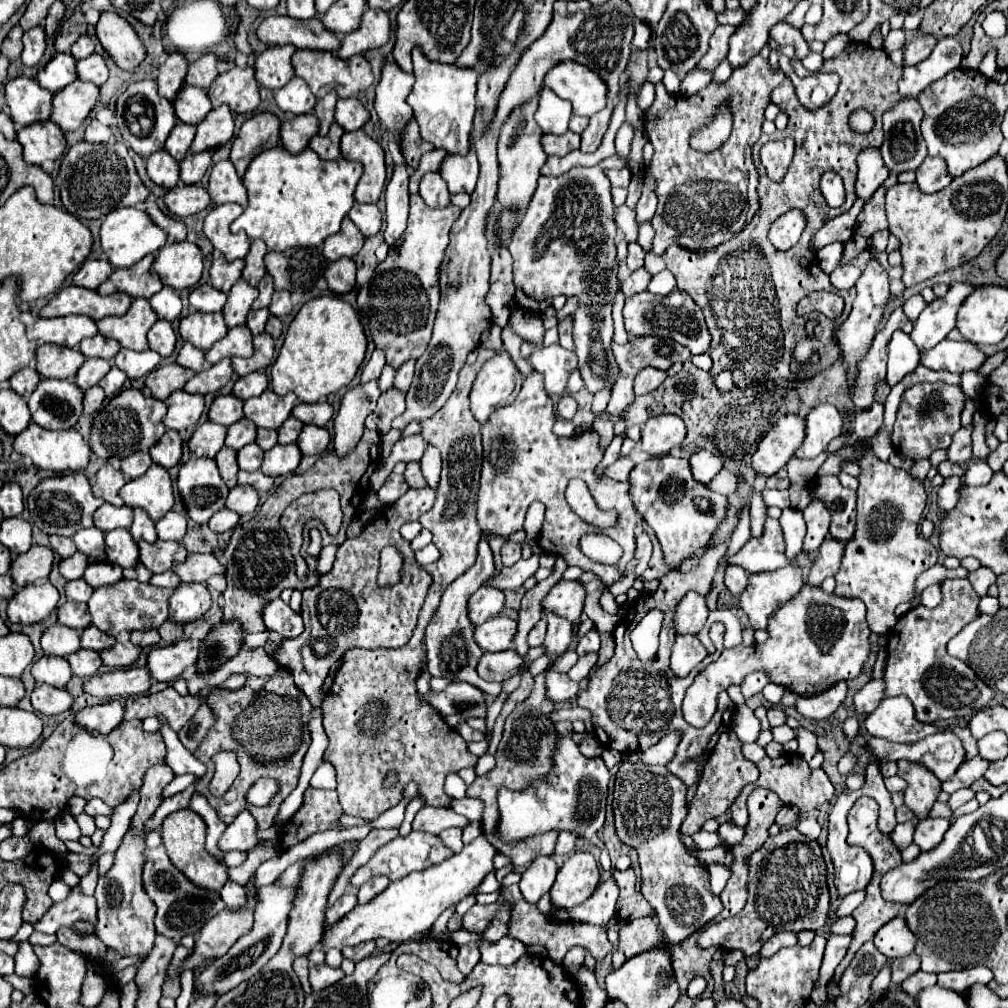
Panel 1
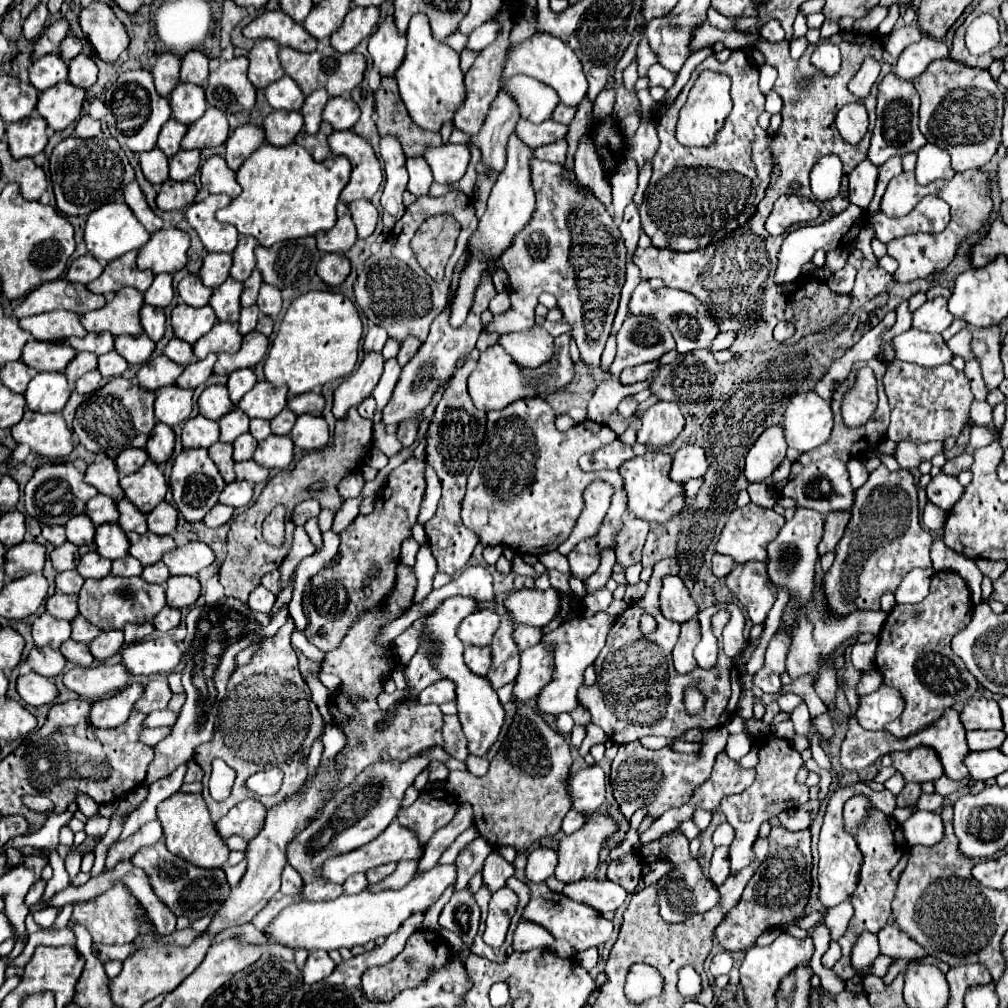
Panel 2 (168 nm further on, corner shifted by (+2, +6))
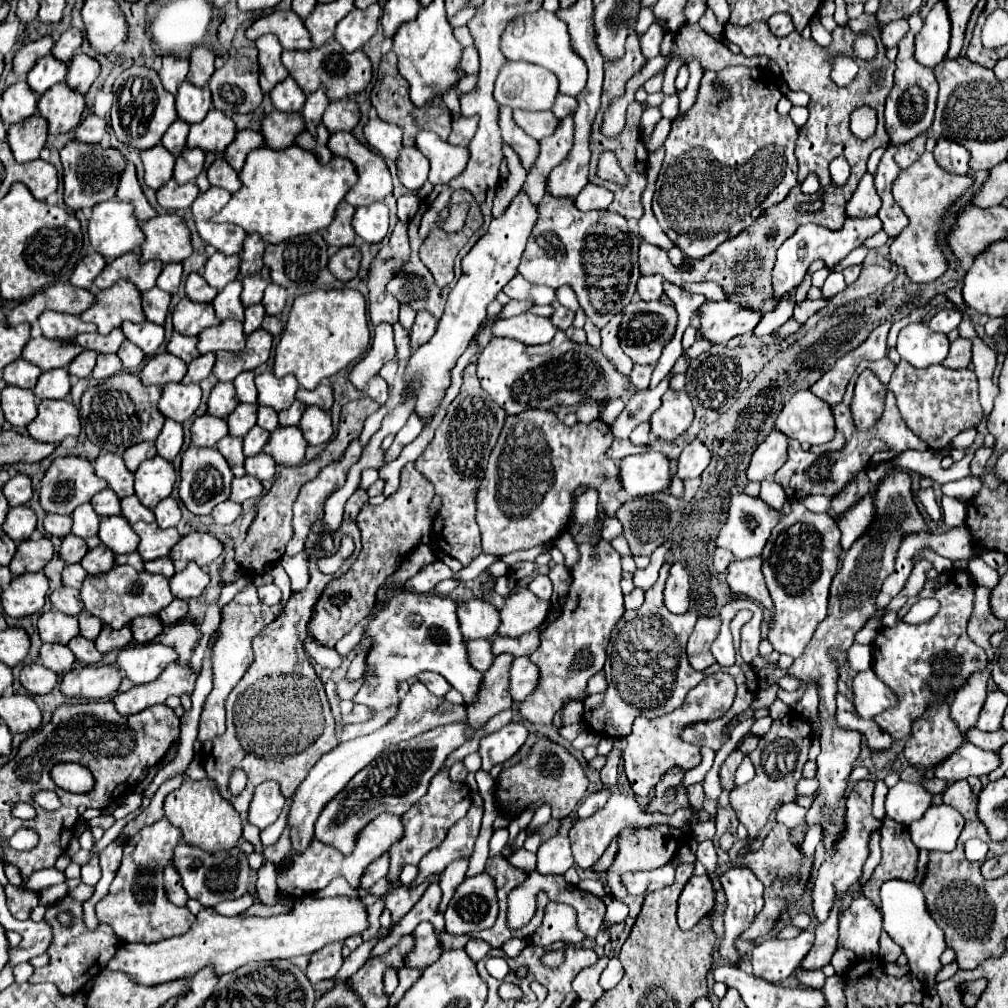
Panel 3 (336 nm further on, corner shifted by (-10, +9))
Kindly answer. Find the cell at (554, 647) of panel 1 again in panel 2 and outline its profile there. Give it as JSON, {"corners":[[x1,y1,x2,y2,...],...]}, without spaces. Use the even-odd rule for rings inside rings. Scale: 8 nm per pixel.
{"corners":[[537,644,521,652,521,668,515,678,513,696,519,702,533,700,545,684,549,684,549,676,553,672,551,654,545,650,545,646]]}

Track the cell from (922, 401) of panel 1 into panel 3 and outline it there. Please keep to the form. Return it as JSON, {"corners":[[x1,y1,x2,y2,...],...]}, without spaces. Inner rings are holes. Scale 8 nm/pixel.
{"corners":[[901,361,893,371,889,389,897,397,897,407,907,427,929,447,945,447,957,433,983,421,977,377,971,369,949,369,943,365,917,369,907,361]]}

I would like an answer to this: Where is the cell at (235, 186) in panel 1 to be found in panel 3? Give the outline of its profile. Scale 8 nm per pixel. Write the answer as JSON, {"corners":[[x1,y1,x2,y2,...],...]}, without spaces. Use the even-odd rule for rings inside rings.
{"corners":[[219,157,213,161,213,165,209,167,207,171,209,175,209,183,211,185,217,185,217,187,223,187,227,189,229,193,237,193,241,189,241,179,239,179,239,173,231,169,231,165,225,161,225,157]]}

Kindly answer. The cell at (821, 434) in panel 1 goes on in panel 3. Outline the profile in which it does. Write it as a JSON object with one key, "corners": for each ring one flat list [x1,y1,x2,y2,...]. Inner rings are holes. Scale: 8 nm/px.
{"corners":[[797,391,775,421,777,429,799,443,821,445,835,437,835,417,831,405,807,391]]}

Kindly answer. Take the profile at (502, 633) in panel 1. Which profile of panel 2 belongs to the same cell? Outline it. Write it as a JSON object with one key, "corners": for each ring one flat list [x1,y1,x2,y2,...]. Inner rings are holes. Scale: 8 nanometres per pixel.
{"corners":[[477,608,457,628,457,636,465,646,489,646,499,628,499,614,491,608]]}

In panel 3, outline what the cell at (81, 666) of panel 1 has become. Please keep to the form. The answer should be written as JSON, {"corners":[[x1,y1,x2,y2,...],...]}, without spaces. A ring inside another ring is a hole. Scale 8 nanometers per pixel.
{"corners":[[81,635,73,637,73,639,67,643,67,647,75,653,75,657,77,657,81,663,99,663,101,657,103,657,103,655,95,649,95,643,89,641,89,639,85,639,85,637,81,637]]}

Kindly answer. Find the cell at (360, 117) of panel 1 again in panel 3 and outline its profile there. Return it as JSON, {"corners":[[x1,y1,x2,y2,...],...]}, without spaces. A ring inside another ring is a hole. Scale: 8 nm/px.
{"corners":[[339,99,331,101,329,109,325,111,323,125,335,133,335,131,353,131,353,127,359,123,361,111,359,105,353,99]]}

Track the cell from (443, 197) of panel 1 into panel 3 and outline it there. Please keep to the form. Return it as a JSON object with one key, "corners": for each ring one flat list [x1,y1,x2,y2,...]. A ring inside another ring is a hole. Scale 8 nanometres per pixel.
{"corners":[[403,147,397,159,397,167,401,183,411,191,419,191,427,181,429,159,423,157,423,153,417,147]]}

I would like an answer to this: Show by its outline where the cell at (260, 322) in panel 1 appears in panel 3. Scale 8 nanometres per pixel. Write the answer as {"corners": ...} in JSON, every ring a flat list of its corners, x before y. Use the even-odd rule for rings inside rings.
{"corners":[[257,303,253,307,247,307,245,309,245,321,243,321,245,333,251,335,255,329,259,329,261,323,263,323,263,317,265,317,265,307,261,303]]}

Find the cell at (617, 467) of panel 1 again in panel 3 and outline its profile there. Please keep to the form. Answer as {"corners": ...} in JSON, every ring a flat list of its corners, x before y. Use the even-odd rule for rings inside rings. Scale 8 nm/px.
{"corners":[[615,439,613,445,607,449,607,457,613,459,613,461,621,461,623,457,641,453,641,451,645,451,645,449,647,449,647,447,637,447,637,445,633,445,629,439]]}

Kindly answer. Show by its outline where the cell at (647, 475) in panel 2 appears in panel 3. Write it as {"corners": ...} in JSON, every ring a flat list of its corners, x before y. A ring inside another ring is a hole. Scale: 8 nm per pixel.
{"corners":[[645,451,621,461,623,489,631,497,665,493,671,485,669,459,659,451]]}

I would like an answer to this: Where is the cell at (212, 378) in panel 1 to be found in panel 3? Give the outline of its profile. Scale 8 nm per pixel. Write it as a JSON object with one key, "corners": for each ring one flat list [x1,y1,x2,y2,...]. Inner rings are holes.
{"corners":[[215,353,199,355,197,359,193,359,189,363,189,371,187,371,183,383,201,383,203,379,207,379,211,375,213,365,215,365]]}

